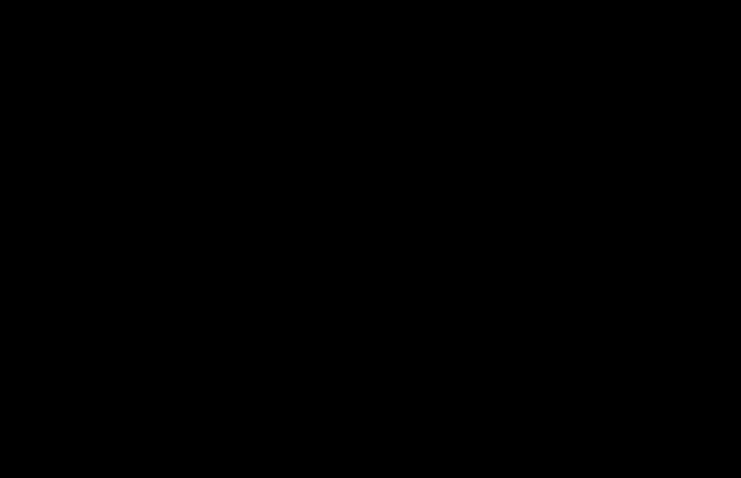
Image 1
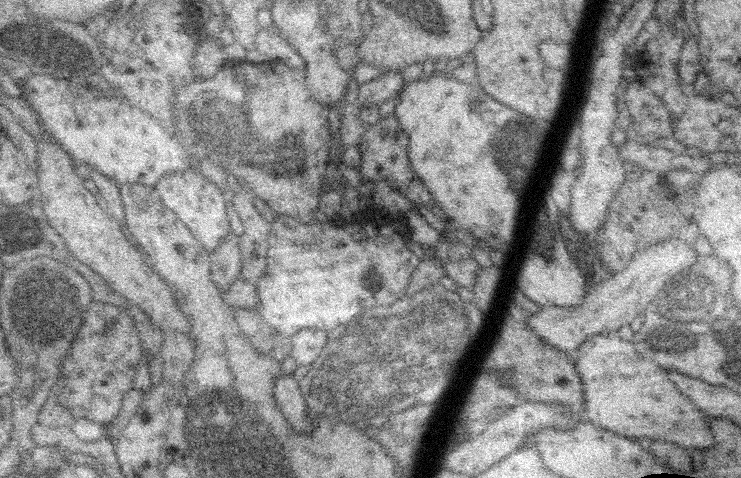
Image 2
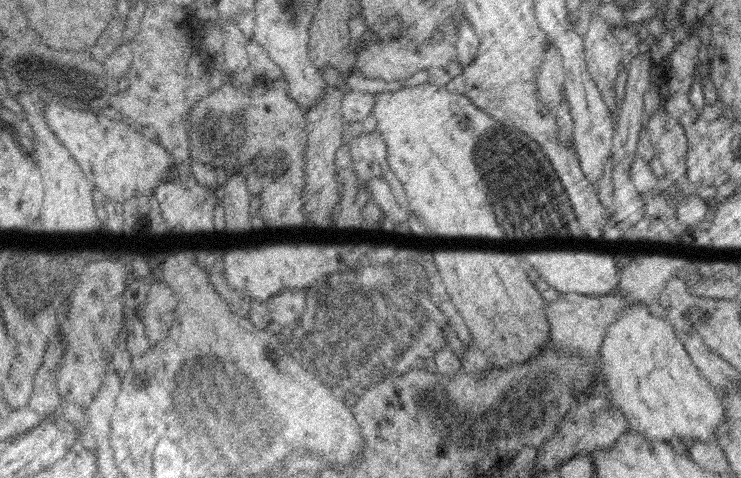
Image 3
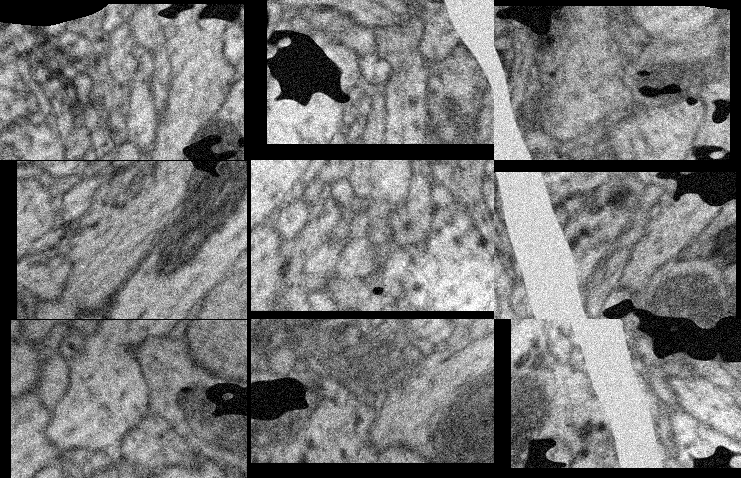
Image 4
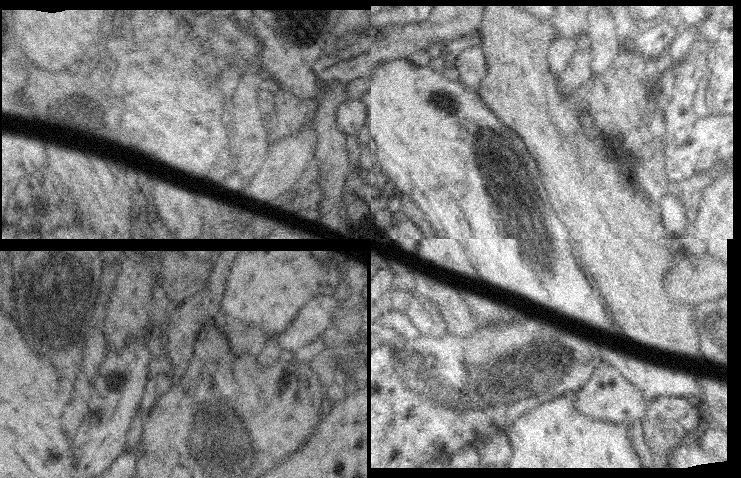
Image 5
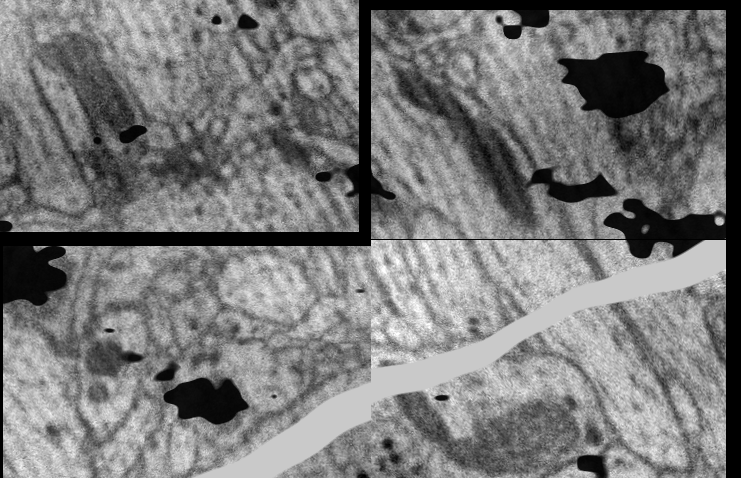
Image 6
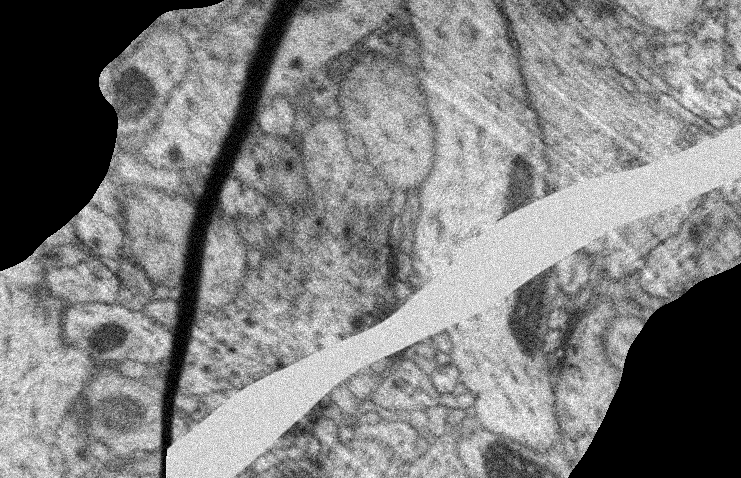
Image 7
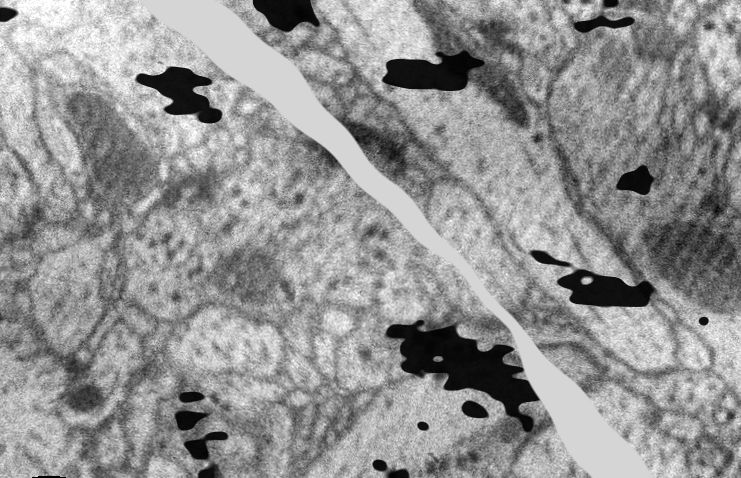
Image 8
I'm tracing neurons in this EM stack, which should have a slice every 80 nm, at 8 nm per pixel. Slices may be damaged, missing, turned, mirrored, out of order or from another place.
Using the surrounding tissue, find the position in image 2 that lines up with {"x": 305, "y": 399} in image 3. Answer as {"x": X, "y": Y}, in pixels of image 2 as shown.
{"x": 319, "y": 433}

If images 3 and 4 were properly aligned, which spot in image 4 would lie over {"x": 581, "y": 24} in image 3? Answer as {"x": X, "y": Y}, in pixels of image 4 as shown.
{"x": 137, "y": 38}

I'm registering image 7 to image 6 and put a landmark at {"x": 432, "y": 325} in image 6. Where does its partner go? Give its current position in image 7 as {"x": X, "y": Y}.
{"x": 315, "y": 96}

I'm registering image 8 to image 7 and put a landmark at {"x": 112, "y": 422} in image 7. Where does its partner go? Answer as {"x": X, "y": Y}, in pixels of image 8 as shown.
{"x": 43, "y": 307}

